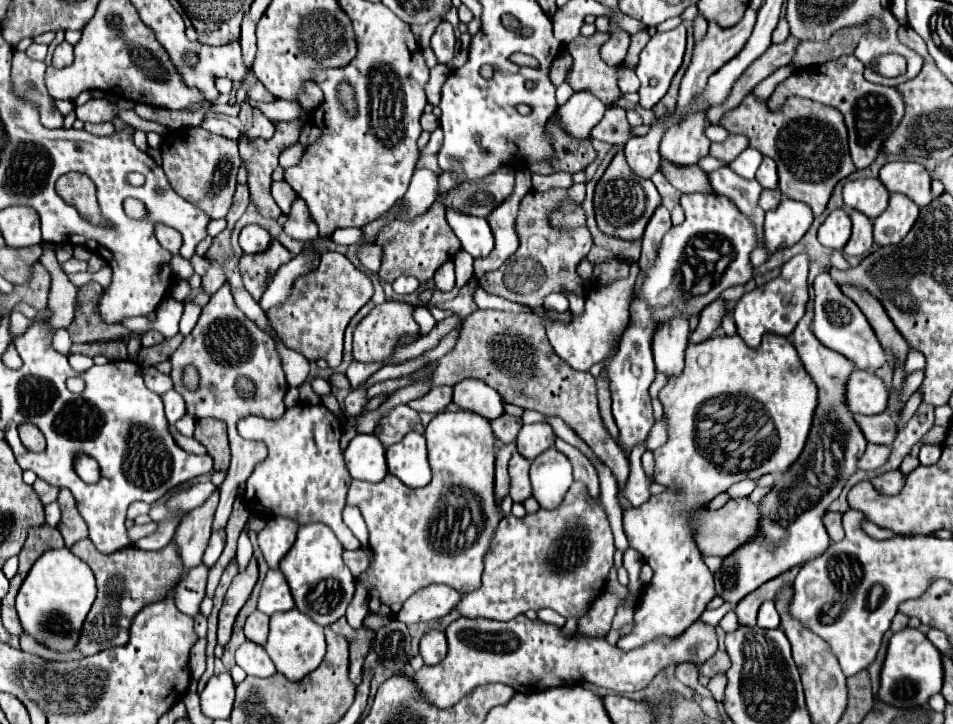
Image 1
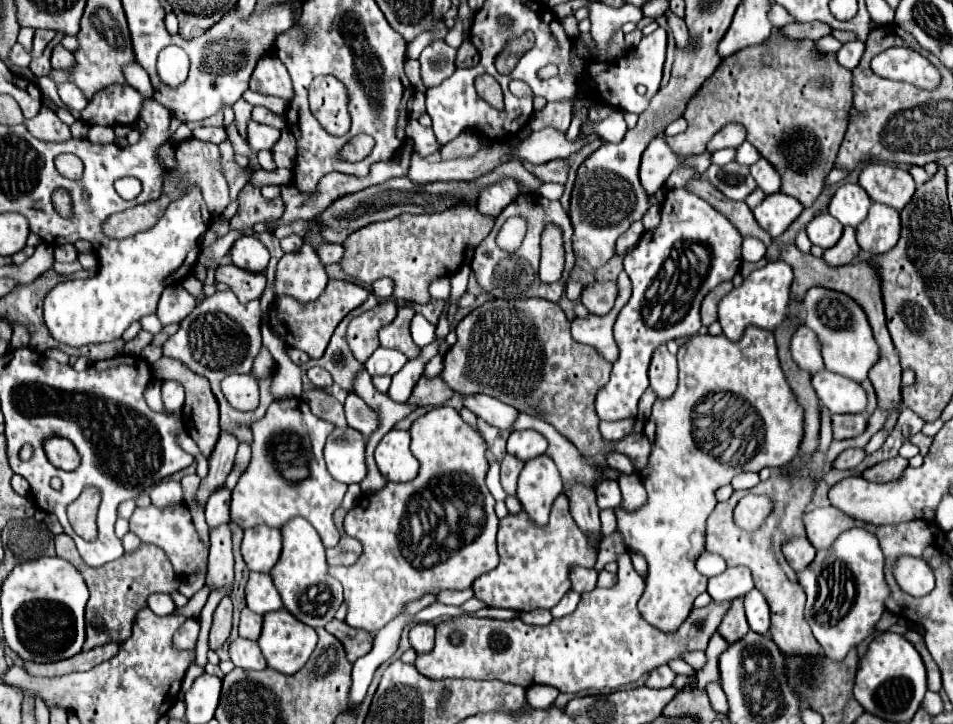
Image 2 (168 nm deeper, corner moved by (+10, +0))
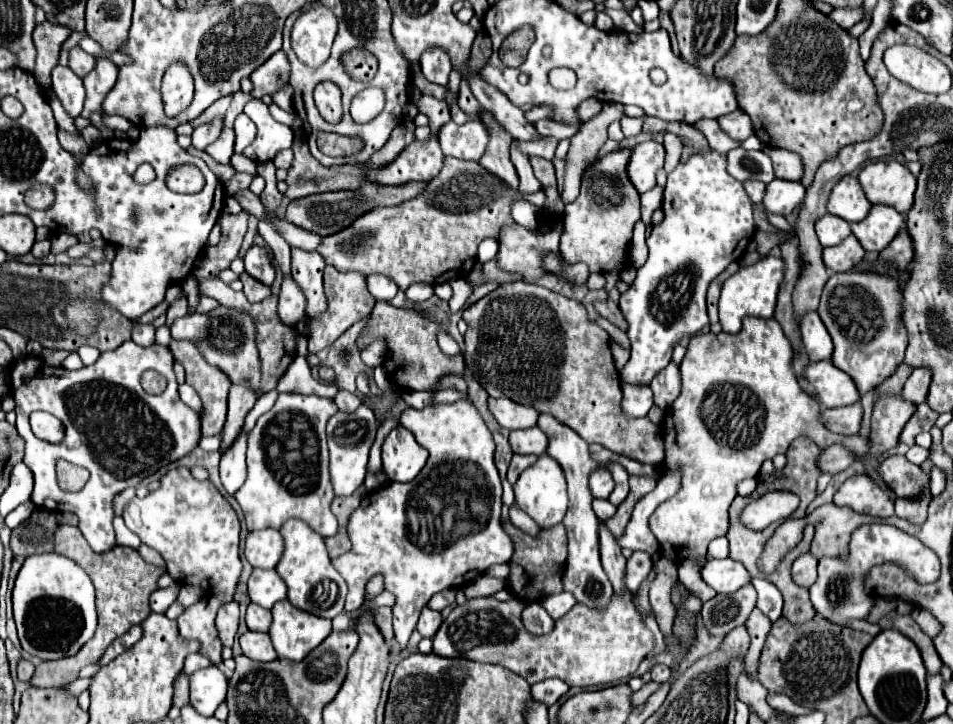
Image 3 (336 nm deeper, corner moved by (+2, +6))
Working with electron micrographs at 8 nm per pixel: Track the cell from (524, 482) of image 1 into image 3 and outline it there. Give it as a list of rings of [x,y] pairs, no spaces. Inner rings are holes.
[[[513,455],[509,471],[507,471],[507,481],[513,485],[517,481],[517,477],[521,475],[521,471],[525,471],[527,467],[531,467],[537,461],[535,455]]]

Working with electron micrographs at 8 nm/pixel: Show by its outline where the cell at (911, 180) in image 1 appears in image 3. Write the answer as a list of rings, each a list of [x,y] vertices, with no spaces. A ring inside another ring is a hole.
[[[875,161],[865,165],[857,179],[873,205],[889,205],[899,213],[911,209],[917,179],[905,165],[897,161]]]

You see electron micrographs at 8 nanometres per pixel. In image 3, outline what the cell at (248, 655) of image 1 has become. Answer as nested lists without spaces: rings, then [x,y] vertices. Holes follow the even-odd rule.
[[[247,631],[239,637],[239,643],[241,643],[243,655],[247,655],[253,661],[275,661],[277,659],[271,637],[267,633]]]

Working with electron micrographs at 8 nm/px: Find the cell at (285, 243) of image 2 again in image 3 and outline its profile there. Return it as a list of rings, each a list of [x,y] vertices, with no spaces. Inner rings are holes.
[[[295,247],[291,249],[291,273],[297,285],[301,285],[301,291],[305,291],[305,315],[309,319],[317,319],[325,313],[327,299],[323,293],[323,269],[325,261],[319,253],[309,253]]]

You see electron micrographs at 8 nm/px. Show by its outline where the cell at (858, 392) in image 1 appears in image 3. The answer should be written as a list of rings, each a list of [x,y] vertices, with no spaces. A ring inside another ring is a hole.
[[[829,359],[809,363],[809,369],[805,369],[801,377],[813,387],[813,395],[823,407],[843,407],[859,401],[853,379],[831,365]]]

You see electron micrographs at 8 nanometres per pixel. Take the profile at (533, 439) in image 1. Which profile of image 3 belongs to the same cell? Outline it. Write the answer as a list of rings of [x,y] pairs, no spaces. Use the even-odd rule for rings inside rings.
[[[531,427],[531,429],[511,431],[509,445],[511,445],[513,453],[519,453],[519,455],[537,455],[539,457],[547,449],[547,439],[545,439],[545,433],[539,427]]]

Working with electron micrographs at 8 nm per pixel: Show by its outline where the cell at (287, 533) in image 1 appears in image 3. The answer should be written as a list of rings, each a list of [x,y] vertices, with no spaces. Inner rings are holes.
[[[261,529],[247,535],[245,557],[253,567],[273,569],[283,555],[283,537],[277,529]]]

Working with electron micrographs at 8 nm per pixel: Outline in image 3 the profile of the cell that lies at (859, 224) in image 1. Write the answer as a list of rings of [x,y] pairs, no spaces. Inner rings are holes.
[[[849,235],[843,243],[835,245],[835,247],[825,247],[823,249],[823,263],[827,265],[829,271],[851,271],[855,265],[859,265],[863,261],[865,249],[861,247],[861,243]]]

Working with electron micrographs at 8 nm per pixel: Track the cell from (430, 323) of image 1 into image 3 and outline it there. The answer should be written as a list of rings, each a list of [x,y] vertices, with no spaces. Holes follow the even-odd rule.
[[[439,333],[437,339],[439,339],[439,347],[441,347],[441,351],[443,351],[445,355],[449,355],[449,357],[459,355],[459,345],[455,343],[455,339],[453,339],[449,333]]]

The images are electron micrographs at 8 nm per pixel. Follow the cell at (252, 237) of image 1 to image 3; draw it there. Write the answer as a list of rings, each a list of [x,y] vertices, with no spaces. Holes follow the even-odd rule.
[[[253,245],[247,253],[245,253],[245,271],[255,277],[257,281],[261,281],[263,285],[271,287],[275,281],[275,269],[273,269],[273,261],[267,255],[267,249]]]

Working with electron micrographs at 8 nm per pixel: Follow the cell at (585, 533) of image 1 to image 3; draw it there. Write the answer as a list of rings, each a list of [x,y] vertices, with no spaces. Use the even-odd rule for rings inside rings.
[[[507,523],[503,527],[515,543],[515,553],[513,553],[513,559],[509,563],[511,575],[507,579],[511,591],[519,599],[527,597],[531,601],[537,601],[545,595],[561,593],[563,591],[561,575],[563,575],[563,567],[565,567],[565,561],[567,561],[567,531],[565,531],[565,527],[559,523],[551,529],[543,529],[539,533],[539,537],[529,537],[523,531],[519,531],[517,527],[513,527],[511,523]]]

